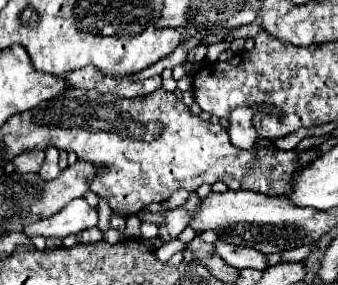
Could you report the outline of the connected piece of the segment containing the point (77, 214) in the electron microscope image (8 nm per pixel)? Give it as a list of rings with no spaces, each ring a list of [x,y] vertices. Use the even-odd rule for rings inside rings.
[[[73,199],[69,205],[65,205],[65,209],[61,209],[59,213],[31,223],[25,227],[25,235],[27,237],[35,237],[35,235],[43,235],[43,237],[67,237],[67,235],[75,235],[83,229],[91,229],[97,225],[97,211],[91,209],[87,205],[87,201],[81,199]]]

